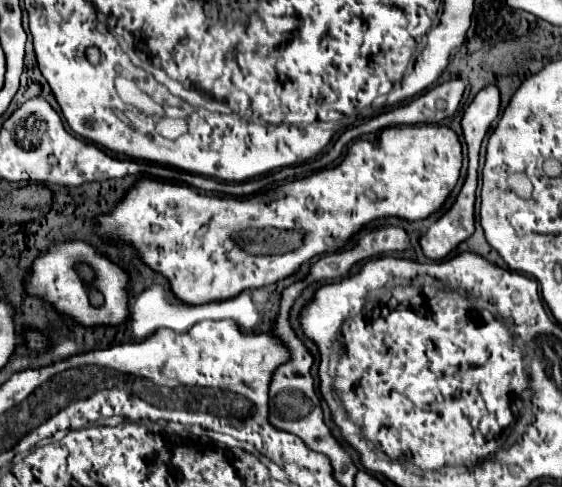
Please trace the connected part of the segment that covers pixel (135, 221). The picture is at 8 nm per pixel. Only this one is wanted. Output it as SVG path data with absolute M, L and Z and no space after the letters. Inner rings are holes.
M418 124L413 126L391 126L385 128L379 134L377 142L369 142L369 140L359 140L355 142L347 156L343 158L341 164L333 166L333 168L325 168L321 172L315 172L307 178L301 178L301 180L293 180L293 182L287 182L287 184L281 184L273 190L265 190L265 192L259 192L251 198L219 198L219 196L213 196L213 194L201 194L197 192L195 188L189 188L189 186L175 186L175 184L165 184L165 182L157 182L157 180L143 180L139 182L139 186L131 188L127 192L127 196L115 206L115 210L109 214L109 216L99 216L99 222L101 222L101 228L99 232L107 238L123 238L127 242L131 242L137 250L139 250L139 256L141 260L155 272L163 274L169 278L171 282L171 290L175 292L175 296L179 296L179 300L187 302L187 304L207 304L211 300L227 300L231 296L237 296L239 292L243 290L253 290L253 288L261 288L261 286L269 286L269 284L275 284L283 278L289 278L293 276L303 264L307 264L311 258L315 256L321 256L321 254L327 254L327 252L335 252L335 250L341 250L357 232L365 230L367 224L375 222L375 220L383 220L383 218L401 218L401 220L407 220L407 222L419 222L419 220L425 220L429 218L431 214L443 210L447 198L451 196L453 188L457 186L459 182L459 174L461 174L461 166L463 166L463 150L461 150L461 142L459 142L459 136L457 132L449 126L449 124L443 124L443 126L437 126L437 124ZM267 226L279 226L279 228L287 228L287 230L301 230L305 234L305 242L299 250L295 252L289 252L289 254L283 254L283 256L255 256L255 254L247 254L245 250L239 248L237 244L237 236L249 228L267 228Z

